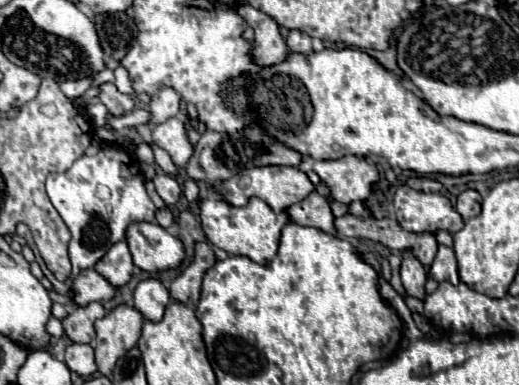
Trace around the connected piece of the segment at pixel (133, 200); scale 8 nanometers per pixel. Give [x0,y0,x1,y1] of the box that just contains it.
[45,145,157,297]

